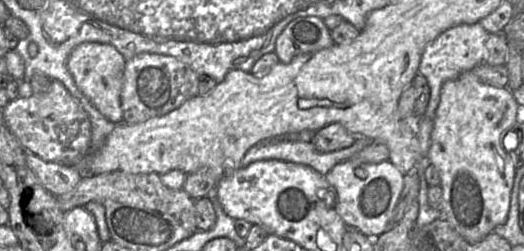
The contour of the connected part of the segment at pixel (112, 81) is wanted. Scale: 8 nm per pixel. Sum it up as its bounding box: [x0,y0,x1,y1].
[67,42,127,122]

